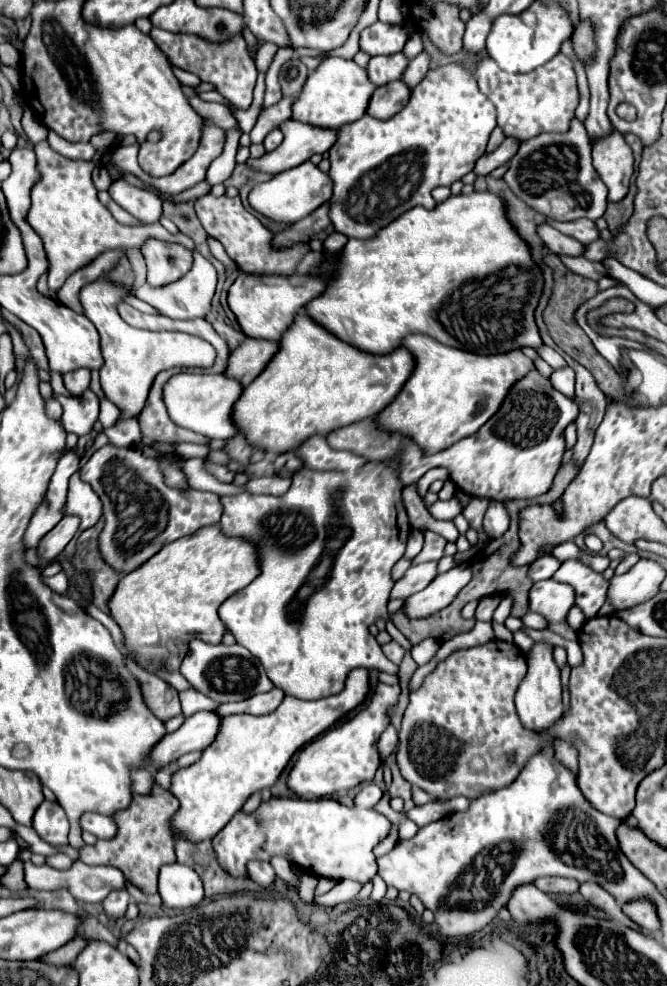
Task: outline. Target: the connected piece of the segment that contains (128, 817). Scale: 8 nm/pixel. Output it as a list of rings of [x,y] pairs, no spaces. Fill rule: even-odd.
[[[158,781],[152,783],[152,791],[148,795],[134,793],[132,801],[126,809],[120,809],[112,815],[118,825],[118,833],[112,839],[98,839],[96,845],[86,845],[80,851],[80,861],[88,865],[112,865],[118,867],[126,879],[138,887],[146,895],[158,893],[158,871],[166,863],[174,863],[174,837],[168,827],[168,819],[178,809],[176,797],[170,797],[166,789],[160,787]]]

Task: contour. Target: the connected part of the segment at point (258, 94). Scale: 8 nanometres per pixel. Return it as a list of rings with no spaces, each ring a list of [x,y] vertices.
[[[258,73],[258,83],[256,83],[256,89],[254,89],[254,101],[252,101],[250,109],[246,109],[246,111],[232,109],[232,115],[236,117],[236,121],[240,123],[244,133],[252,131],[252,127],[256,123],[256,117],[262,109],[262,97],[264,97],[264,73]]]

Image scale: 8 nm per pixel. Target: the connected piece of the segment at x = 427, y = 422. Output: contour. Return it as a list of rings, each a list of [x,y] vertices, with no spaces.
[[[408,335],[402,341],[402,347],[412,351],[412,377],[404,383],[394,401],[378,413],[380,417],[376,417],[376,425],[384,431],[412,437],[424,455],[440,453],[460,439],[474,435],[498,411],[510,385],[528,373],[528,369],[534,369],[532,359],[522,351],[478,357],[460,349],[448,349],[430,337],[420,335]]]

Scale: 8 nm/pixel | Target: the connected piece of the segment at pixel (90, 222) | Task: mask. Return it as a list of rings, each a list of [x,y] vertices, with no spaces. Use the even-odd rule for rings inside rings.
[[[46,141],[38,143],[34,147],[36,159],[38,159],[38,173],[40,179],[32,189],[32,207],[28,213],[28,223],[32,229],[40,235],[50,269],[48,269],[48,287],[50,291],[60,289],[64,283],[64,277],[72,273],[72,269],[78,269],[80,265],[86,265],[100,253],[108,249],[120,249],[120,247],[140,247],[146,237],[156,237],[162,241],[174,241],[182,243],[190,251],[194,251],[194,241],[186,237],[184,233],[170,235],[160,223],[144,225],[144,227],[126,227],[120,225],[110,211],[98,201],[98,191],[92,183],[92,161],[72,161],[62,157],[60,153],[52,151]]]

